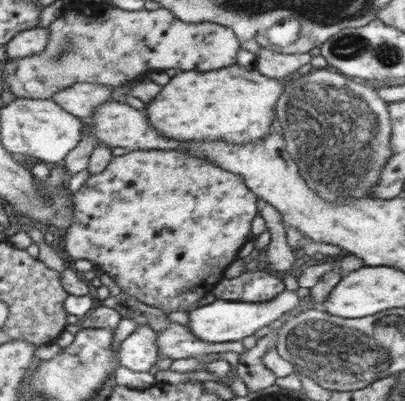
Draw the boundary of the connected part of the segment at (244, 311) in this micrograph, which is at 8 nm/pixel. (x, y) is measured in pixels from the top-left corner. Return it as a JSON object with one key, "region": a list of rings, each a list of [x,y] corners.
{"region":[[[287,288],[265,304],[215,300],[209,305],[199,306],[190,310],[187,313],[189,321],[187,327],[196,338],[200,338],[204,343],[239,343],[243,337],[254,335],[258,329],[271,324],[275,320],[279,320],[279,317],[283,316],[285,312],[292,312],[296,308],[301,308],[301,306],[302,304],[295,292],[289,291]]]}

